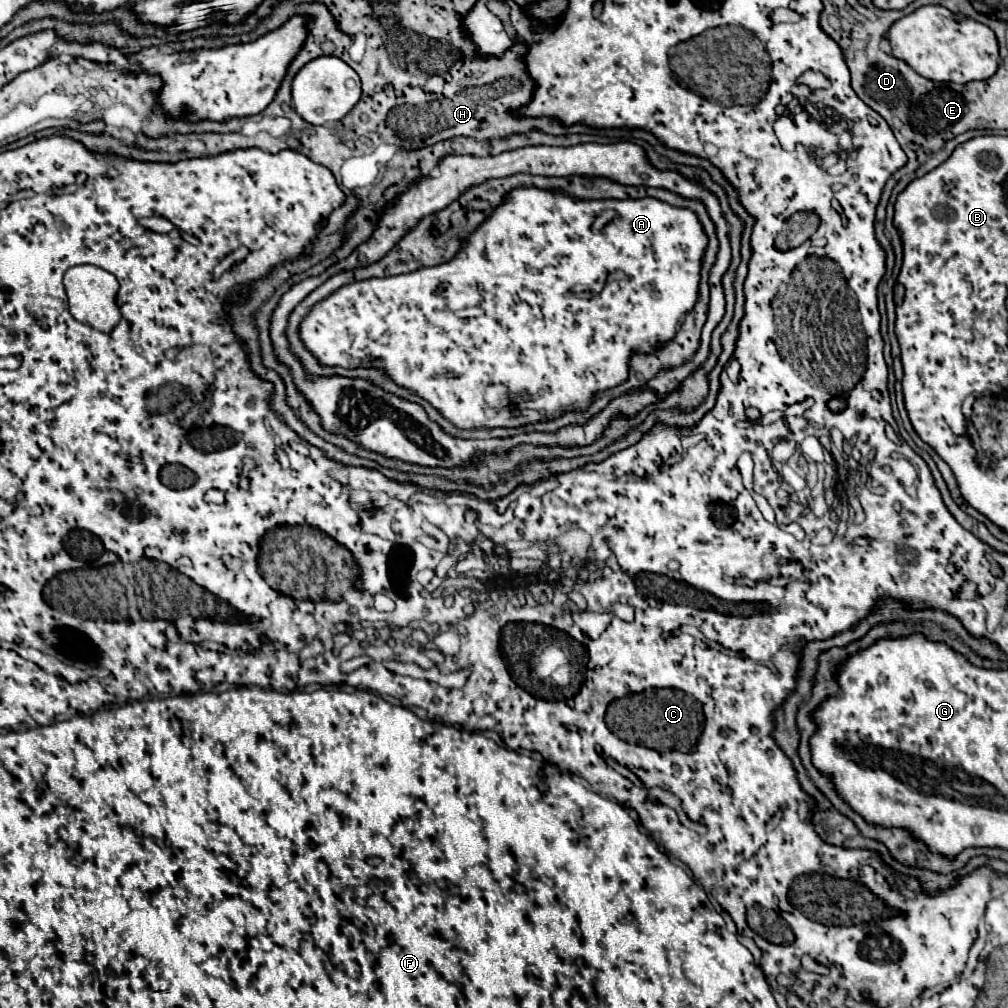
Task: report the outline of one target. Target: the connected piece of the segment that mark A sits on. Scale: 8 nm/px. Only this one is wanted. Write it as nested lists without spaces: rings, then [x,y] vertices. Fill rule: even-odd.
[[[515,187],[511,189],[511,193],[507,193],[503,203],[495,207],[493,213],[473,233],[469,233],[467,239],[463,239],[459,253],[451,261],[443,265],[435,265],[435,267],[421,267],[411,273],[401,273],[401,275],[391,275],[391,277],[373,277],[373,279],[353,281],[349,285],[343,285],[337,291],[333,291],[329,297],[325,297],[323,301],[311,307],[311,311],[303,317],[299,325],[299,337],[303,345],[315,355],[321,367],[329,365],[329,367],[355,369],[357,365],[369,367],[377,363],[377,369],[383,369],[385,375],[393,383],[429,401],[457,429],[475,431],[475,429],[493,429],[493,427],[505,427],[505,429],[527,427],[527,425],[535,425],[541,421],[557,419],[567,411],[585,411],[593,403],[597,393],[609,391],[629,379],[631,355],[635,353],[655,355],[657,351],[663,349],[663,345],[675,339],[677,327],[681,325],[681,317],[693,311],[699,299],[701,265],[703,265],[707,245],[709,245],[709,239],[705,235],[705,229],[699,217],[691,209],[675,207],[655,197],[575,199],[563,189]],[[607,209],[613,209],[615,217],[609,219],[603,227],[595,227],[597,217]],[[489,385],[503,385],[507,389],[507,395],[501,397],[497,403],[489,405],[485,401],[485,389]]]

